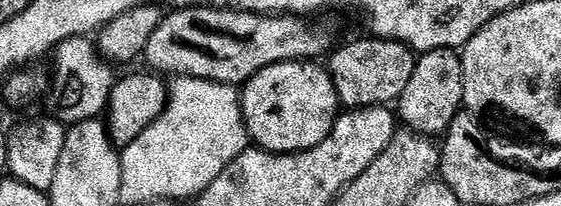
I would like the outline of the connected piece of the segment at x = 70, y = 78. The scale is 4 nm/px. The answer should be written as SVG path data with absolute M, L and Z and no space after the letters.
M88 36L72 37L57 46L52 61L53 73L51 69L51 84L47 89L48 116L61 121L66 127L98 120L108 110L115 76L105 58L97 52L96 44Z

